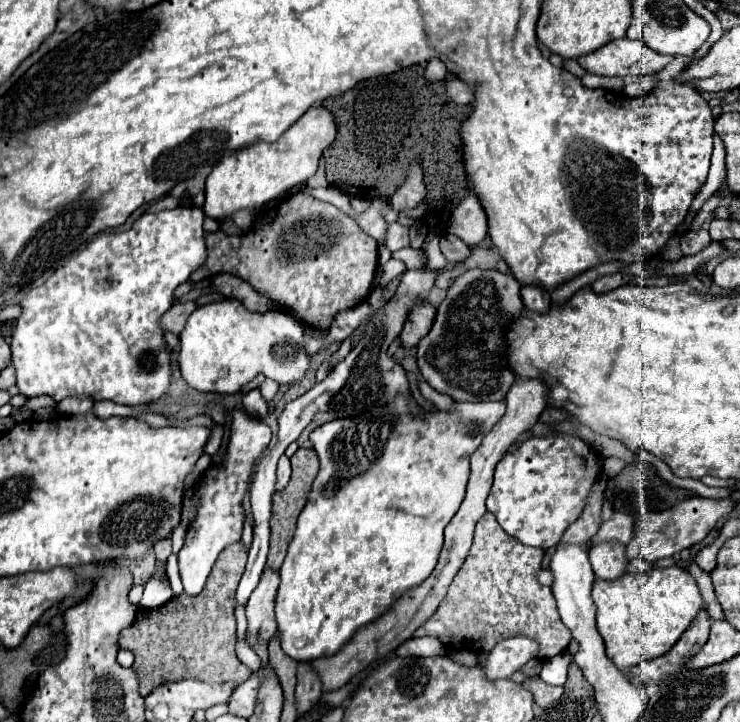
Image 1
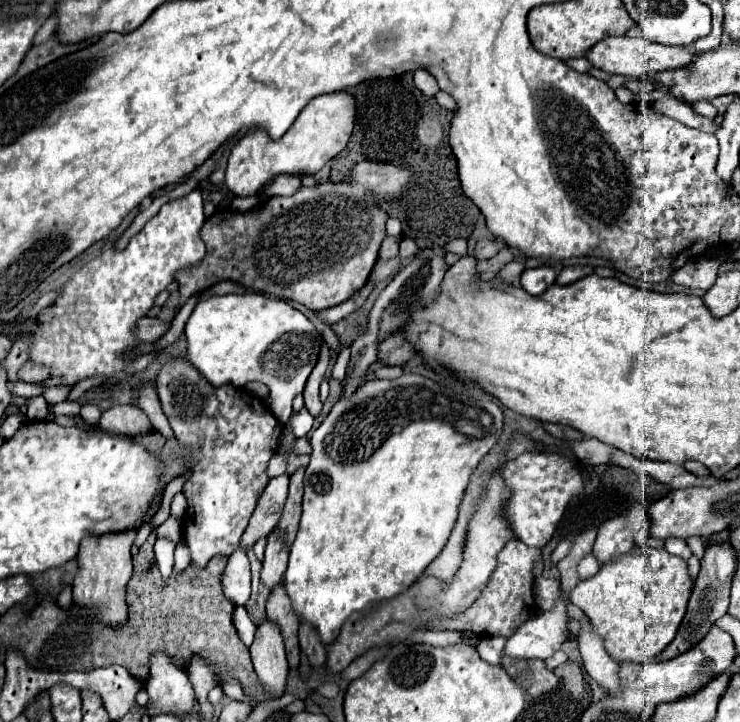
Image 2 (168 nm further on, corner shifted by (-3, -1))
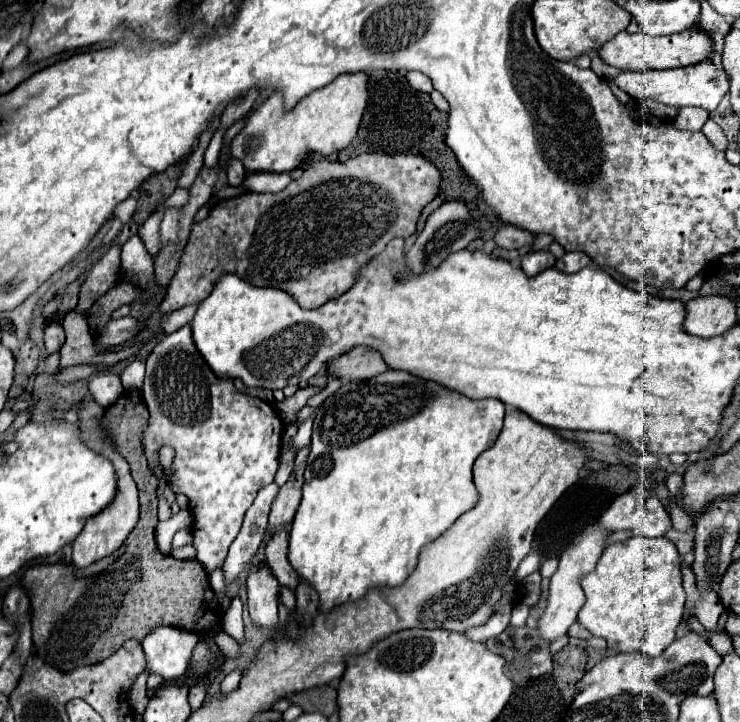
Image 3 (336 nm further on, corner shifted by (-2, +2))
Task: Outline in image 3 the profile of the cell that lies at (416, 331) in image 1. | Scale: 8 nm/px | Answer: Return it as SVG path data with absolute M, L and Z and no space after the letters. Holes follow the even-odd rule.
M368 346L354 348L352 352L346 352L328 364L328 374L334 374L334 378L338 378L340 382L368 380L382 374L384 370L388 370L388 366L384 364L382 356Z

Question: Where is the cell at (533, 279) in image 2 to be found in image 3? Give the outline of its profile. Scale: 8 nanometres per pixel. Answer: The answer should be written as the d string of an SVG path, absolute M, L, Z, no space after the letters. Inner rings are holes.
M532 250L532 252L526 252L522 256L520 266L522 266L522 270L526 274L538 274L538 272L542 272L546 268L552 268L554 262L556 262L556 258L552 256L552 252L548 252L548 250Z

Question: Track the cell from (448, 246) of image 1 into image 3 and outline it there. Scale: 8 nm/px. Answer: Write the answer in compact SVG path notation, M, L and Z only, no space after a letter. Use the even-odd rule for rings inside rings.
M504 226L496 232L494 236L494 242L502 248L526 248L526 246L532 246L534 242L534 234L528 232L528 230L522 230L522 228L516 228L516 226Z

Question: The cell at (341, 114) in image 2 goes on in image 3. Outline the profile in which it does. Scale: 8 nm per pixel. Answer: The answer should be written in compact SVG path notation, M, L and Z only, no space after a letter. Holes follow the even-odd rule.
M366 72L338 76L328 86L324 86L320 90L314 90L308 96L304 96L296 104L296 108L292 108L290 112L284 108L282 92L272 92L252 112L252 116L248 118L242 132L232 140L232 146L230 146L232 156L240 158L248 172L290 172L290 170L300 166L300 160L308 152L322 152L322 156L328 156L332 152L338 152L338 150L346 148L358 132L358 126L362 122L362 114L366 110L366 104L368 104L368 74Z

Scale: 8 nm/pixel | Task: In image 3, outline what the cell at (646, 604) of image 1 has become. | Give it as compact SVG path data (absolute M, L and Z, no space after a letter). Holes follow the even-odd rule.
M632 536L624 542L610 544L596 568L588 572L580 584L586 594L586 602L578 612L578 624L608 642L608 648L616 652L640 650L648 656L660 656L664 648L676 638L676 628L684 618L684 588L680 572L680 554L668 538L644 538Z

